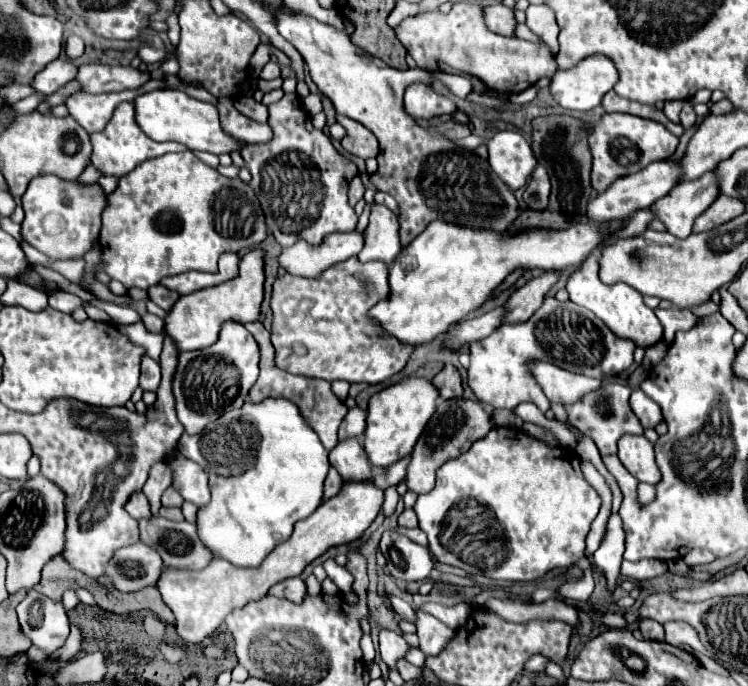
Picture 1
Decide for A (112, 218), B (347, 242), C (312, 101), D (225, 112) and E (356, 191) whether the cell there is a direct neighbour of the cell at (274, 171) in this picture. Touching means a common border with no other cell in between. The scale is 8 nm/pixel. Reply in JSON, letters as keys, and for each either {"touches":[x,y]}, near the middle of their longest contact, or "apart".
{"A":{"touches":[259,207]},"B":{"touches":[322,241]},"C":{"touches":[303,108]},"D":{"touches":[262,142]},"E":{"touches":[347,191]}}

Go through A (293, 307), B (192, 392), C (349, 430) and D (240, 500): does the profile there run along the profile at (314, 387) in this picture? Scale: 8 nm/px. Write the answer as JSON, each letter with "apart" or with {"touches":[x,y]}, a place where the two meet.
{"A":{"touches":[289,372]},"B":{"touches":[259,357]},"C":{"touches":[341,424]},"D":{"touches":[300,414]}}

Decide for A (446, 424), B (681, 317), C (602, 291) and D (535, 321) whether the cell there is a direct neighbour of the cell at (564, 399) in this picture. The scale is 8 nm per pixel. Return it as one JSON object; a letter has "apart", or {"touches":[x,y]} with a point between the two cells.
{"A":"apart","B":"apart","C":"apart","D":{"touches":[560,368]}}

